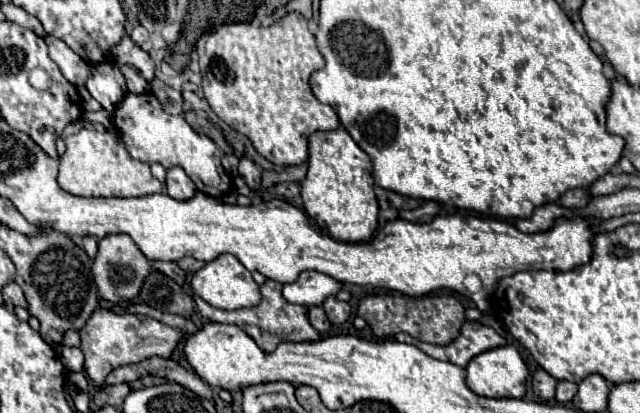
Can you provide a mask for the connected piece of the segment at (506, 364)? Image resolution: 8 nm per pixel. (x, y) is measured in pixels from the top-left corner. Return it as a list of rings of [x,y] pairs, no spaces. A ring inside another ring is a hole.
[[[500,345],[476,355],[468,367],[466,383],[482,397],[516,397],[526,393],[527,366],[514,345]]]

